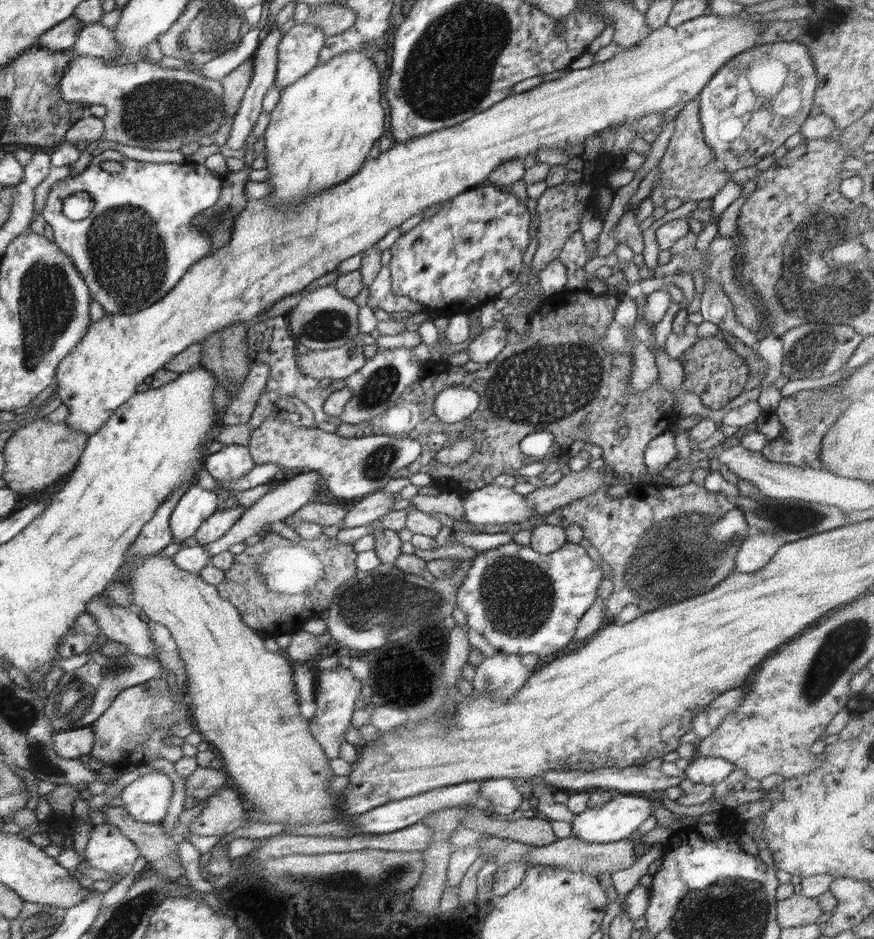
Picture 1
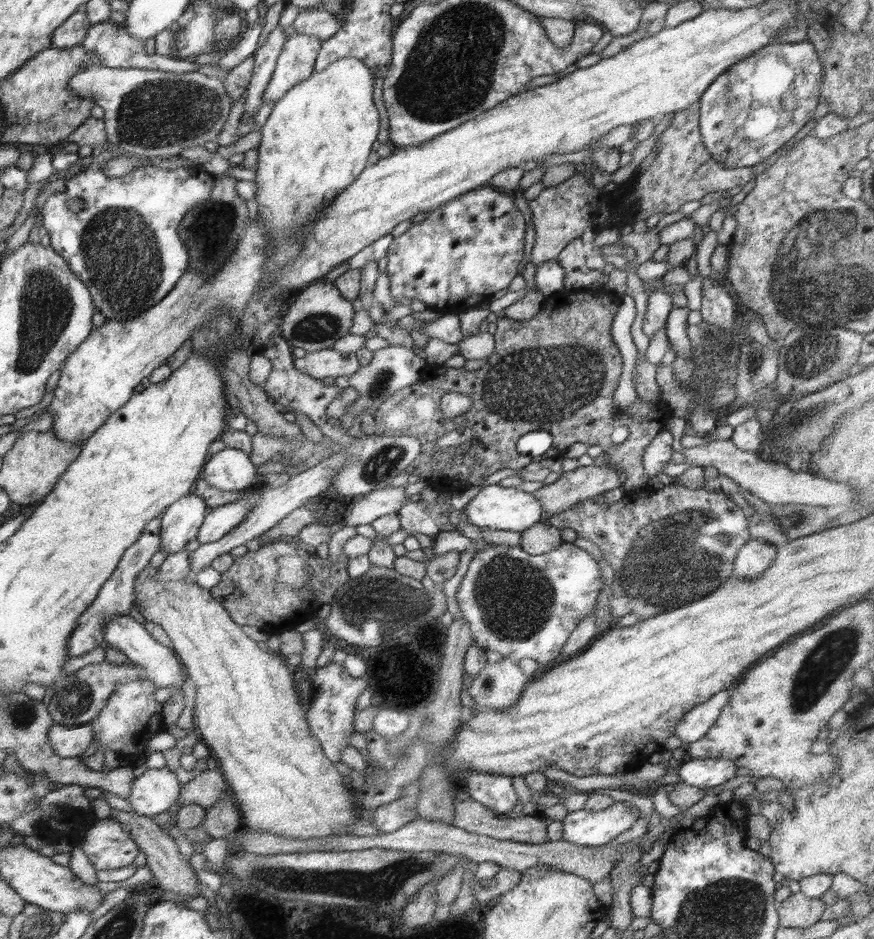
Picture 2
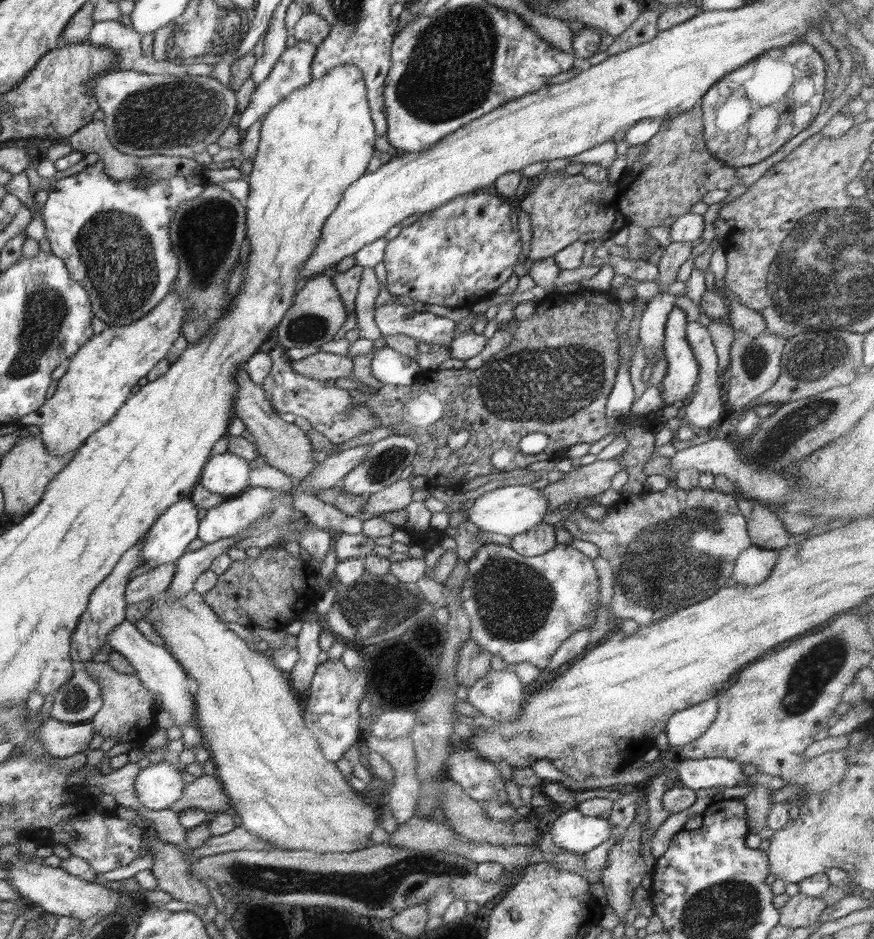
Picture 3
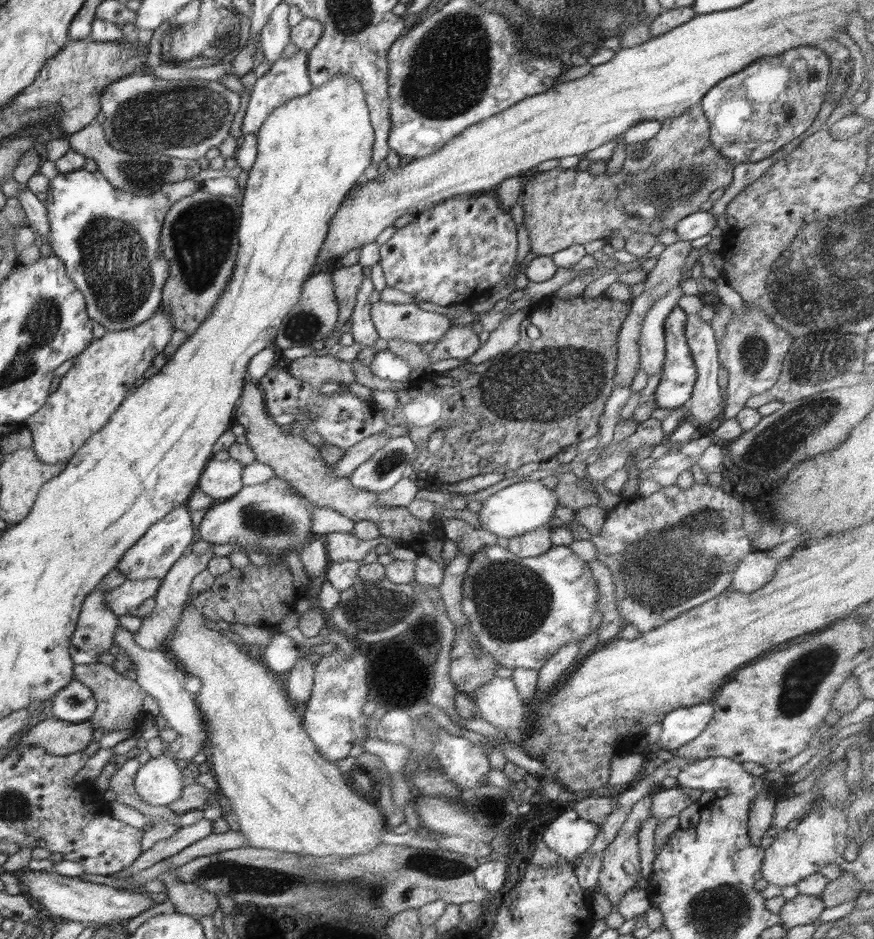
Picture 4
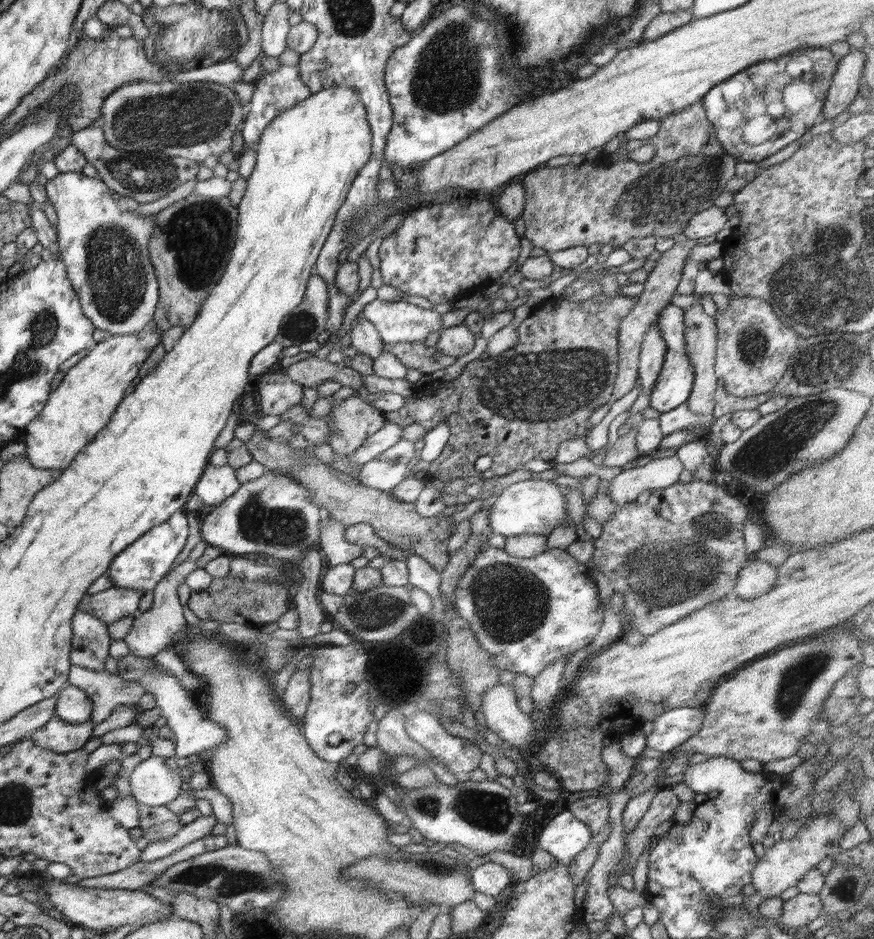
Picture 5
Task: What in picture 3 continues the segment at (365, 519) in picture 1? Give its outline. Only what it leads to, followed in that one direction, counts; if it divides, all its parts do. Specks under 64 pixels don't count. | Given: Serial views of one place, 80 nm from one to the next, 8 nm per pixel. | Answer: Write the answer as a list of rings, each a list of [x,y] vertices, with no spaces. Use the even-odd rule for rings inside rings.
[[[398,479],[390,486],[367,496],[366,505],[362,507],[362,520],[364,517],[378,517],[383,512],[406,509],[412,503],[414,492],[410,479]]]

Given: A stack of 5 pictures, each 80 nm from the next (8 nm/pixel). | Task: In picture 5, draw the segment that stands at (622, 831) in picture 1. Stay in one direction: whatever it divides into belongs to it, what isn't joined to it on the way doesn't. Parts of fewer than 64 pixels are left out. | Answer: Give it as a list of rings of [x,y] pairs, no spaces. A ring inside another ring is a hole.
[[[570,811],[557,814],[539,833],[538,847],[554,856],[556,863],[569,866],[578,852],[592,840],[590,829]]]

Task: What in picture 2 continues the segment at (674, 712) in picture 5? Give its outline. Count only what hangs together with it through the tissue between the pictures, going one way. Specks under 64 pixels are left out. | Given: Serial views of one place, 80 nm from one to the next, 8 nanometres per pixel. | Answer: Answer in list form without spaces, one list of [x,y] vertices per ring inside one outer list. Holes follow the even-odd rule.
[[[729,690],[720,691],[702,704],[696,705],[688,714],[683,715],[684,718],[675,724],[674,734],[680,738],[684,746],[704,738],[722,714],[722,707],[728,699]]]

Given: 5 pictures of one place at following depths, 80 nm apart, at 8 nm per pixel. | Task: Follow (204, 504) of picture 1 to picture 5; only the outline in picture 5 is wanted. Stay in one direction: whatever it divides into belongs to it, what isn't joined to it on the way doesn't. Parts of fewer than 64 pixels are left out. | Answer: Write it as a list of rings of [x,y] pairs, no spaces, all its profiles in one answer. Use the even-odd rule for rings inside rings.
[[[185,508],[174,513],[169,520],[153,526],[146,534],[137,538],[134,544],[124,549],[108,570],[108,576],[112,579],[113,586],[131,588],[137,592],[141,592],[141,590],[148,592],[160,583],[186,544],[186,538],[188,538],[187,513]]]

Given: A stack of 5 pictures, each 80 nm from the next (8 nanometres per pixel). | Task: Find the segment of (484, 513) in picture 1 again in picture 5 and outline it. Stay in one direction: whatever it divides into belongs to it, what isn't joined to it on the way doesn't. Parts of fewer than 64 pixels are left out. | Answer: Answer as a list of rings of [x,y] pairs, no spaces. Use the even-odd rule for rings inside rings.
[[[528,479],[515,482],[497,494],[496,502],[490,507],[489,523],[496,534],[517,537],[530,534],[550,534],[564,522],[568,515],[564,487],[556,486],[552,481],[542,479]]]

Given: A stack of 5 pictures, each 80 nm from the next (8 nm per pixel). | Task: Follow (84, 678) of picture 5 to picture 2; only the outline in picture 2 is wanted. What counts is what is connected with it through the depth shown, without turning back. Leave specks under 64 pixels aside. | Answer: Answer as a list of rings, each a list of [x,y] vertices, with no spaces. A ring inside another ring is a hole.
[[[136,679],[120,683],[115,686],[107,706],[95,720],[90,721],[94,739],[98,740],[97,752],[104,752],[105,748],[113,750],[119,758],[135,760],[140,754],[149,752],[146,749],[148,741],[158,732],[164,730],[162,723],[163,704],[154,699],[157,686],[150,680]]]

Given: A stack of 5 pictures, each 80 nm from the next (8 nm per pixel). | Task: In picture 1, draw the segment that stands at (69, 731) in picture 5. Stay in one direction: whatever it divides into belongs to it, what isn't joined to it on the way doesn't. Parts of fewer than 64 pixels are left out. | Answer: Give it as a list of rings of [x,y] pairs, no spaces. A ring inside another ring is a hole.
[[[91,727],[76,730],[58,729],[53,732],[52,738],[54,750],[58,756],[78,759],[83,754],[90,754],[95,734]]]

